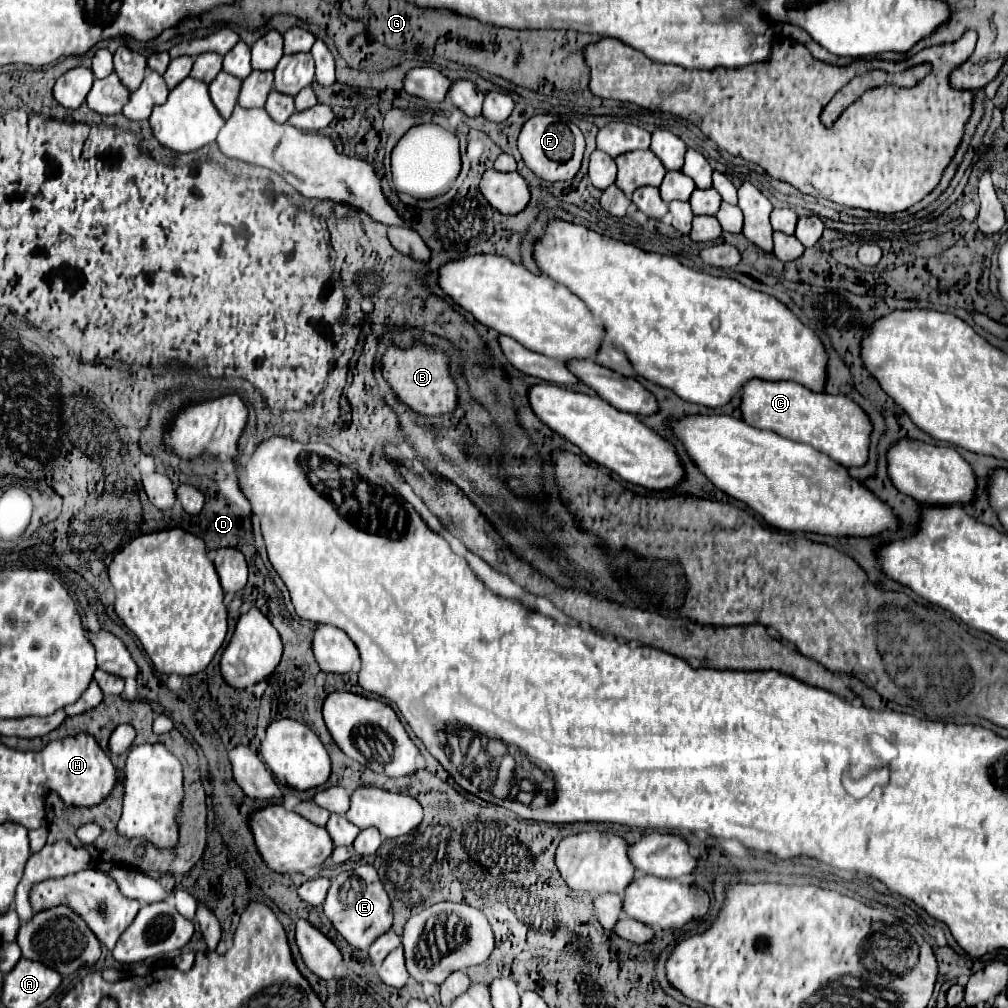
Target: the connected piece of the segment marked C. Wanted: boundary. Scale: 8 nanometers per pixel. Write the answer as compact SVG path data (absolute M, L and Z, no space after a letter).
M753 379L743 387L741 411L745 423L757 429L779 433L791 441L813 445L845 467L863 467L869 459L869 439L873 425L869 415L849 397L815 393L795 381L771 383Z

